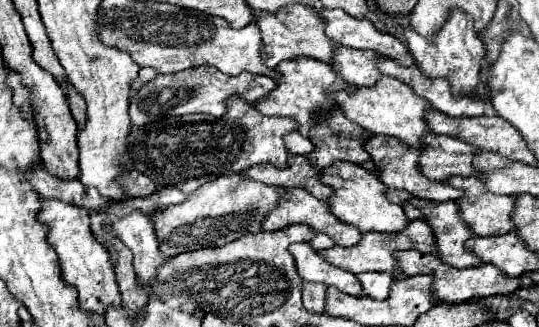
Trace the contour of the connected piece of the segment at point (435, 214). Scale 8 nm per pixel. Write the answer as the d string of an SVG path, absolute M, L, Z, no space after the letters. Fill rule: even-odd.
M411 198L411 204L417 206L423 214L429 226L433 228L437 236L439 256L443 262L455 268L467 268L467 266L479 266L483 260L475 256L471 250L467 250L465 242L473 238L473 230L467 226L467 222L461 218L461 210L457 208L457 202L429 202L429 200L417 200Z

